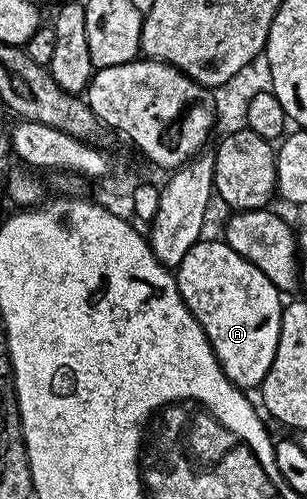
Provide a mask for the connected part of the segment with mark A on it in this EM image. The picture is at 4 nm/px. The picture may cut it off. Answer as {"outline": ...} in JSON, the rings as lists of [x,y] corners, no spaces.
{"outline":[[[202,240],[194,244],[175,268],[175,277],[181,298],[195,320],[199,320],[227,380],[246,392],[252,391],[252,386],[253,389],[260,387],[279,344],[282,291],[223,240]]]}

